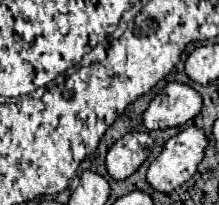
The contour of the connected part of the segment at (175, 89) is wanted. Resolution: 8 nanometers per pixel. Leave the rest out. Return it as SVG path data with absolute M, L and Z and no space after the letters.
M170 82L146 108L144 126L148 130L176 128L192 120L202 108L202 96L188 84Z

